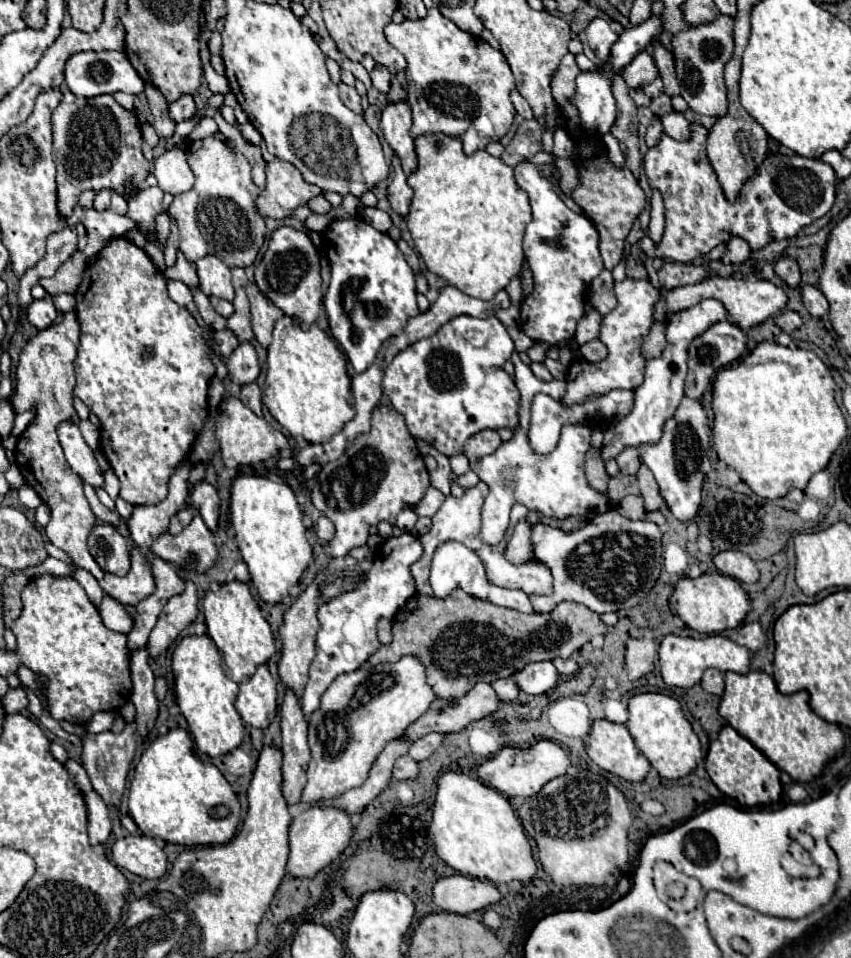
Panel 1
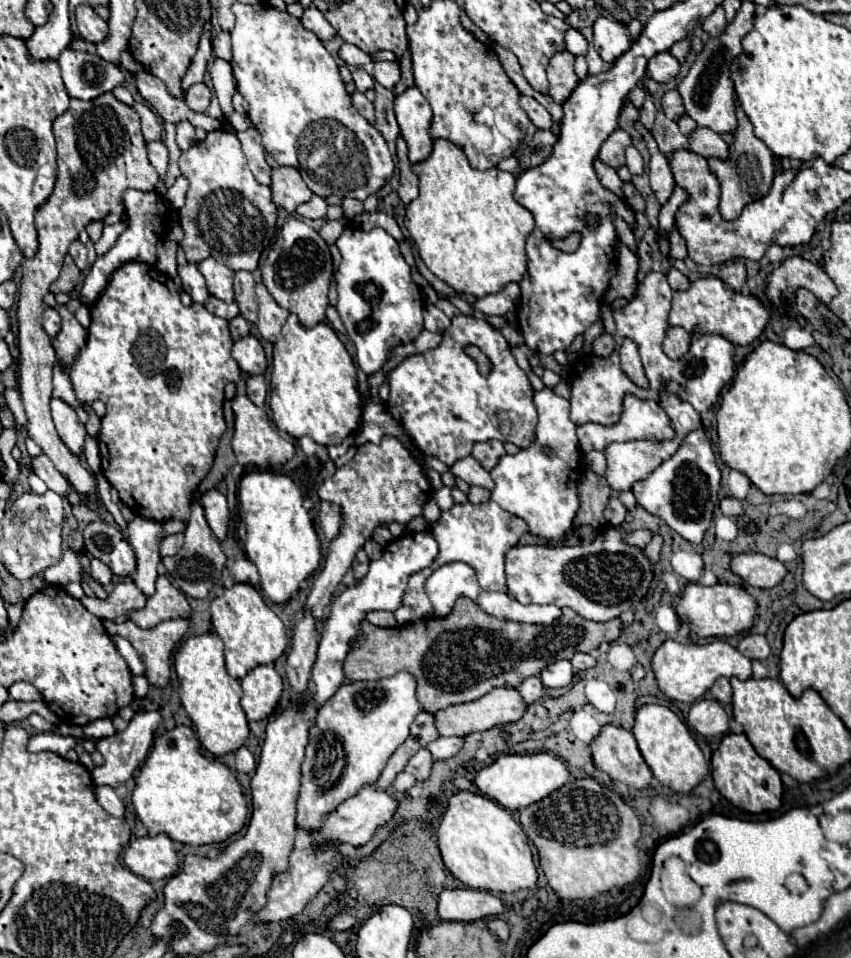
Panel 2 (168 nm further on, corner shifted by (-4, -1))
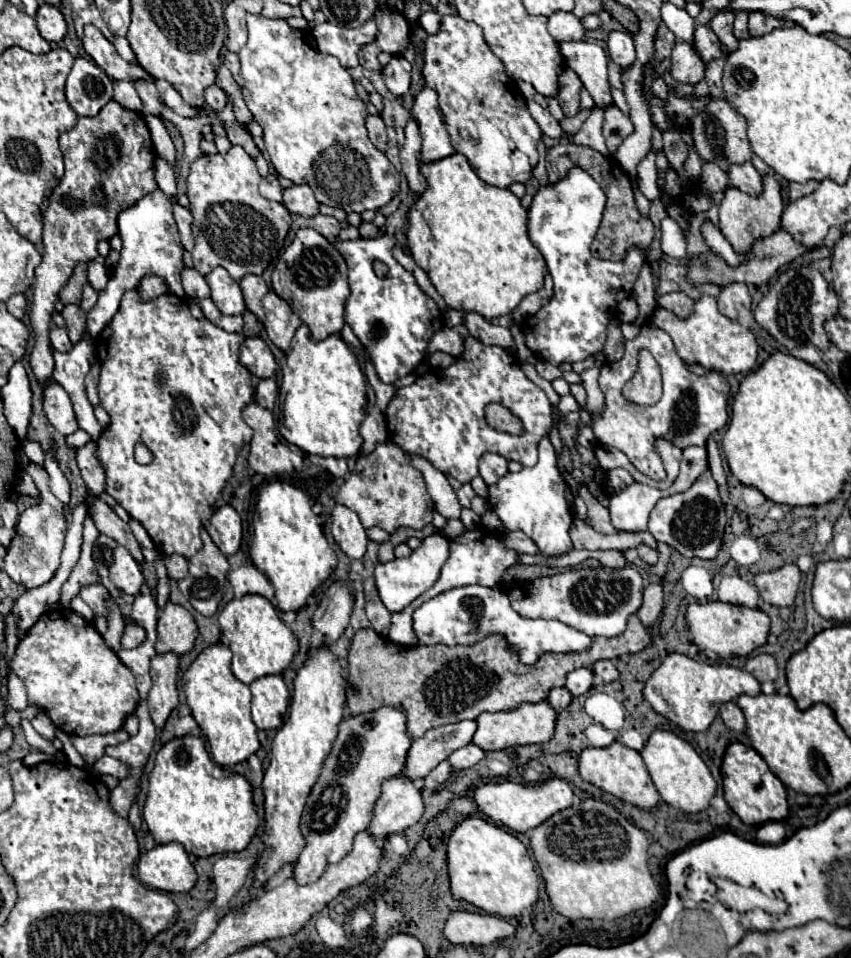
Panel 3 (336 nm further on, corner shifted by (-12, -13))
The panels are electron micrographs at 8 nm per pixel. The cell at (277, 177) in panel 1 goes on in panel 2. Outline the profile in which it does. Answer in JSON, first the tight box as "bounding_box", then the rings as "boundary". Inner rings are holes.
{"bounding_box":[271,167,311,213],"boundary":[[[277,167],[271,173],[271,189],[273,201],[283,207],[287,213],[295,213],[297,205],[307,203],[311,199],[309,187],[303,183],[299,171],[295,167]]]}

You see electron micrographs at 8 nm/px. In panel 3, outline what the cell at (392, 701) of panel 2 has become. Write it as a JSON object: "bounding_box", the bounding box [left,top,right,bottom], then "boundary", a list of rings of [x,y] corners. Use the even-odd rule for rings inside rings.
{"bounding_box":[293,705,411,883],"boundary":[[[383,705],[369,713],[345,717],[339,723],[339,735],[303,811],[301,831],[307,843],[293,867],[297,883],[313,883],[327,863],[337,863],[351,851],[353,837],[365,831],[371,821],[373,805],[381,795],[381,783],[403,771],[409,747],[411,735],[407,731],[407,715],[401,707]]]}

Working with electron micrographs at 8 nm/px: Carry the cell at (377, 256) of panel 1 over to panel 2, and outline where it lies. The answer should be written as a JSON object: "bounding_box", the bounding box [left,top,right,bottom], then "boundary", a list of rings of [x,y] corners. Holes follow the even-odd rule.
{"bounding_box":[335,225,423,375],"boundary":[[[347,225],[335,245],[341,253],[341,265],[335,273],[335,283],[337,283],[337,293],[339,293],[337,311],[347,329],[347,335],[357,347],[359,367],[367,375],[371,375],[383,367],[383,363],[387,361],[387,357],[399,343],[411,343],[411,339],[415,339],[415,335],[423,331],[421,289],[411,279],[411,269],[399,251],[399,243],[391,235],[387,235],[383,229],[373,229],[367,233],[359,225]]]}

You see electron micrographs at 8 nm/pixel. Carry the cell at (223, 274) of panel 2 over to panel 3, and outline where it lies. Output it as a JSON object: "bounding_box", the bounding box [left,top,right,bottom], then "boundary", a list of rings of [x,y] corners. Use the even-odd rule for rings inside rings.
{"bounding_box":[205,267,245,315],"boundary":[[[223,267],[213,269],[205,279],[211,287],[211,299],[221,313],[241,315],[245,311],[245,301],[239,283],[233,281]]]}

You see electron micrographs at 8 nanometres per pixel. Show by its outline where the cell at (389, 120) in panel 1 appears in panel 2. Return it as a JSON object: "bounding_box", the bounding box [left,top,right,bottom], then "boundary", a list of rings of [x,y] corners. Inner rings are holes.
{"bounding_box":[395,85,433,163],"boundary":[[[415,85],[395,99],[395,117],[409,147],[409,161],[419,163],[427,159],[433,151],[433,137],[429,135],[433,113]]]}

